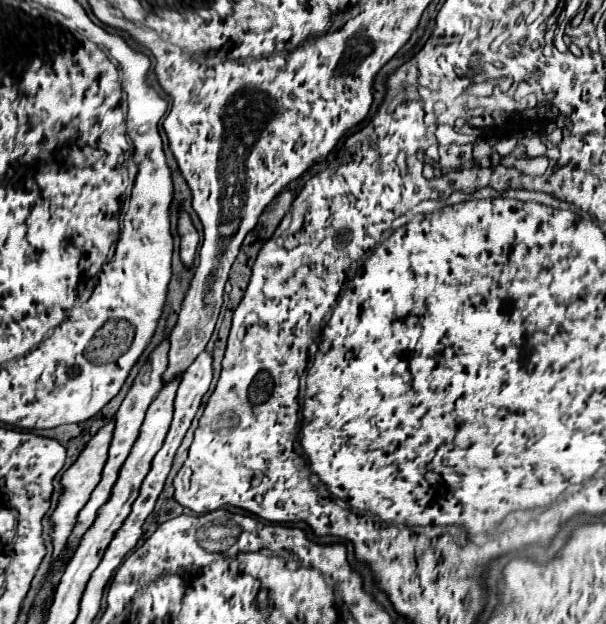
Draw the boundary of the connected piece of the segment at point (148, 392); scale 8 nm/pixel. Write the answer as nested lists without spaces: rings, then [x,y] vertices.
[[[168,339],[160,343],[160,347],[152,353],[148,365],[144,365],[138,373],[138,377],[134,379],[134,385],[130,389],[130,393],[126,395],[126,399],[122,401],[118,413],[116,413],[116,427],[114,427],[114,435],[112,435],[112,443],[110,443],[110,451],[108,451],[108,463],[102,471],[102,481],[98,483],[98,487],[94,489],[90,501],[84,505],[84,509],[78,513],[80,519],[80,527],[76,527],[76,531],[72,531],[72,543],[80,545],[80,535],[84,535],[84,531],[88,531],[88,527],[92,525],[92,519],[96,519],[96,511],[100,509],[100,503],[104,503],[104,499],[108,499],[108,491],[112,491],[112,483],[116,483],[116,475],[124,463],[124,459],[128,457],[128,451],[132,449],[132,443],[136,441],[136,435],[140,431],[140,423],[144,421],[146,409],[152,403],[152,399],[158,395],[160,387],[160,375],[164,373],[164,367],[168,365]]]

